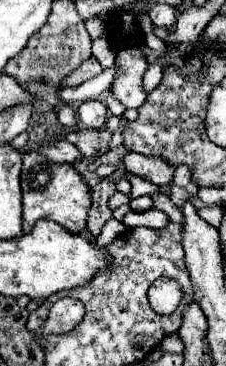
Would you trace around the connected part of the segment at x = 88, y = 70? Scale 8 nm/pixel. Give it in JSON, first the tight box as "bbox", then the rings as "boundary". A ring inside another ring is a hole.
{"bbox":[61,58,103,88],"boundary":[[[89,58],[89,60],[83,62],[73,74],[69,74],[69,76],[65,78],[65,82],[61,84],[61,88],[65,88],[65,86],[79,86],[79,84],[83,84],[85,80],[89,80],[89,78],[101,74],[101,72],[103,72],[103,68],[101,68],[99,60],[97,60],[97,58]]]}

